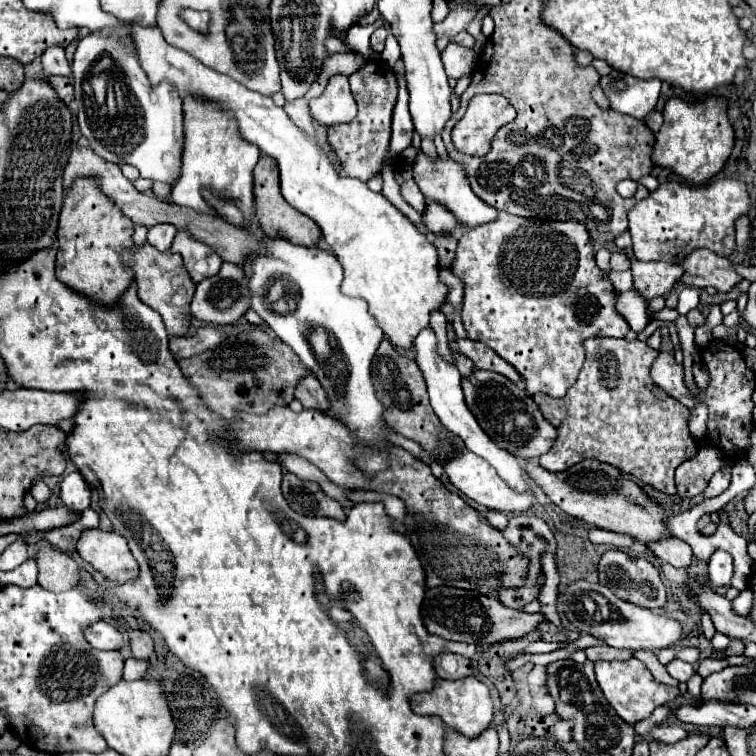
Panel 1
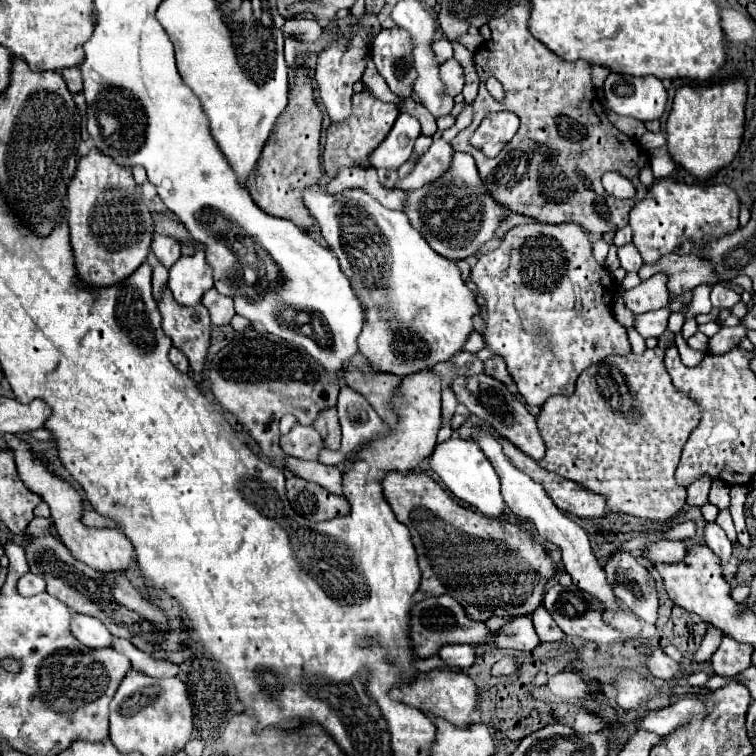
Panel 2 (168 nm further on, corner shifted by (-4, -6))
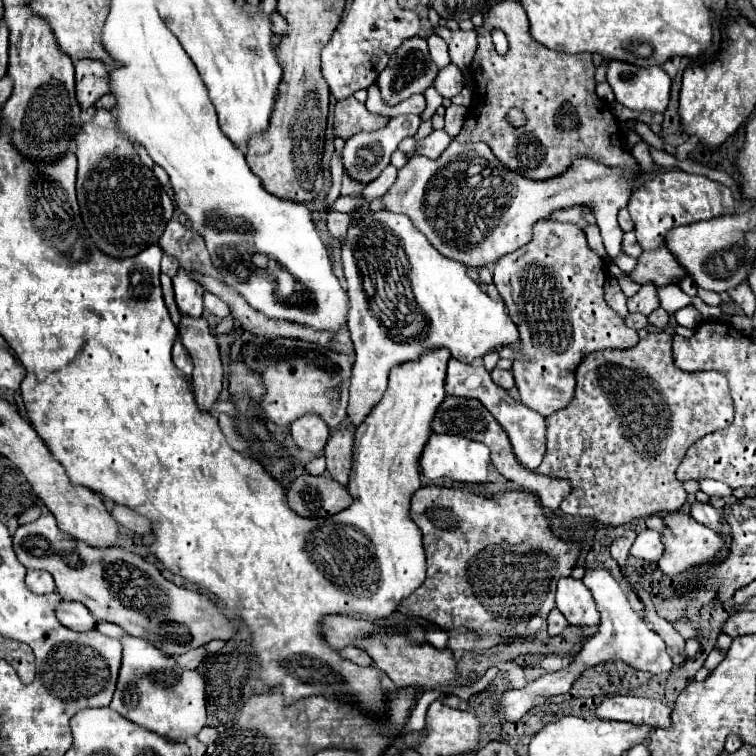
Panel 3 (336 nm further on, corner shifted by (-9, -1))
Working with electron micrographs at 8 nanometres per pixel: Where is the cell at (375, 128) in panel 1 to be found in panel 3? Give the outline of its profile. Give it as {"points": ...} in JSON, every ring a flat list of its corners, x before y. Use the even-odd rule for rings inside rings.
{"points":[[348,97,336,103,334,109,334,137,342,137,344,141,362,131,378,131,386,127,390,119,382,115,372,115,364,103]]}

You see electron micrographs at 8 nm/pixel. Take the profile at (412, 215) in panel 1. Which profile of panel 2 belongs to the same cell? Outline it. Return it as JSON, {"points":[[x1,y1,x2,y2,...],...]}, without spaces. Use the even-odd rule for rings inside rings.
{"points":[[399,114,387,138,371,152,369,164,373,168,399,168,413,152,413,144,421,134,419,122,411,114]]}

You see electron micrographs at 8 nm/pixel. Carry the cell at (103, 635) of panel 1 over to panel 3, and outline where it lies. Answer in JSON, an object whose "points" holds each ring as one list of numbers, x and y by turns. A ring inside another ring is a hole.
{"points":[[62,601,56,609,58,619,62,625,66,625,72,631,78,633,88,633,96,629,96,619,88,611,88,607,76,603,76,601]]}

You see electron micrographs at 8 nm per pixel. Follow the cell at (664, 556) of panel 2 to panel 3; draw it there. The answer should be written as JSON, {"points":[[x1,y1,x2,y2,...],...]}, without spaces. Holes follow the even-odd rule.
{"points":[[652,529,640,531,632,549,630,549,632,557,640,557,644,561,660,561,662,553,664,553,662,537,660,537,660,533,656,533]]}

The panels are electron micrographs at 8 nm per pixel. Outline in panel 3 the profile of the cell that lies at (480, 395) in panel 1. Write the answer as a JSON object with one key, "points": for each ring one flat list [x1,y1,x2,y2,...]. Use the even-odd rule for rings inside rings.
{"points":[[450,359,448,377,446,377,446,393,466,397,466,399,478,399,494,415,494,419,502,425,502,429,508,433,514,455,518,457,518,461,528,469,536,469,542,463,542,457,546,453,544,417,540,413,528,409,524,403,512,399,506,389,500,389,492,381,492,377,484,365,466,365,466,363,460,363,456,359]]}

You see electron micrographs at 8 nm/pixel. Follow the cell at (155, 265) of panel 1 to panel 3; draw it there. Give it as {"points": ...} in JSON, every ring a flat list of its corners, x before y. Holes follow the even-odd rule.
{"points":[[182,315,182,321,178,325,178,333,180,333,182,345,188,349,190,357,194,361,192,383,194,383,196,403,200,405,202,411,210,411,210,407,214,405,214,401,218,399,218,395,222,391,222,361,220,361,216,335,204,317,188,317,188,315]]}

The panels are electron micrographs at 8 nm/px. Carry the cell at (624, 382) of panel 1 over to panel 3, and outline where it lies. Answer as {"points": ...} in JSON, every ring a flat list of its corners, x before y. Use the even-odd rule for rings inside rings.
{"points":[[652,331,646,339,640,339,636,347,632,349,624,349,624,351,594,351,590,353,576,369,576,393,572,397,572,401,546,417,546,439,548,439,548,451,544,455,544,461,540,463,540,467,536,469,538,473,544,473,544,475,550,475,550,477,564,477,572,483,572,493,562,501,560,509,568,515,578,515,578,517,590,517,590,519,596,519,604,525,626,525,634,519,640,519,640,517,650,517,650,515,660,515,660,513,674,513,674,511,680,511,680,507,686,503,686,491,682,487,682,483,676,479,676,469,678,465,682,463,684,455,686,455,686,449,696,443,700,437,716,431,716,429,724,429,732,423,734,419,734,409,732,409,732,399,730,399,730,393,728,393,728,381,724,379,722,373,718,371,700,371,700,373,686,373,686,371,680,371,676,365,674,365,674,359,672,359,672,337,664,331]]}

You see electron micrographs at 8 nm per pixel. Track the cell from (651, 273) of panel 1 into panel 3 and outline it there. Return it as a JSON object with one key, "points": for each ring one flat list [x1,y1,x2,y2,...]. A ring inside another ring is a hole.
{"points":[[644,283,640,287,640,291,636,295,632,295,628,299,628,309,630,313,638,311,644,315,650,315,654,309,660,307,660,299,658,299,658,287,652,283]]}

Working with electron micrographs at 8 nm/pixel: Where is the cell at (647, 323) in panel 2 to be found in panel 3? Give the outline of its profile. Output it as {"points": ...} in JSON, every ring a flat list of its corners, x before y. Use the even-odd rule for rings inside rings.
{"points":[[630,313,630,315,624,319,624,323,626,323,628,327,636,329,636,331,640,331,640,329,644,329,644,327,650,327,648,317,646,317,646,315,640,315,640,313]]}

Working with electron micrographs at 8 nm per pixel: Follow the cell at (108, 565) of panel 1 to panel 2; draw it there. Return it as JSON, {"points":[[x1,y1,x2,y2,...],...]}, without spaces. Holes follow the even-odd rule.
{"points":[[3,436,3,440,7,442,9,450,15,454,15,462,17,462,17,470,19,470,19,478,23,480,23,484,41,496,43,502,47,502,47,506,51,508,51,520,53,526,61,538,61,542,65,544,65,548,81,562,85,562,87,566,101,570,101,572,115,572,115,570,127,570,131,558,133,558,133,544,125,538,125,534,117,528,89,528,81,522,81,514,83,514,83,500,79,496,79,492,65,482,61,476,53,474,45,464,43,464,43,456,33,452,29,448,29,444,25,440,21,440,19,436]]}

